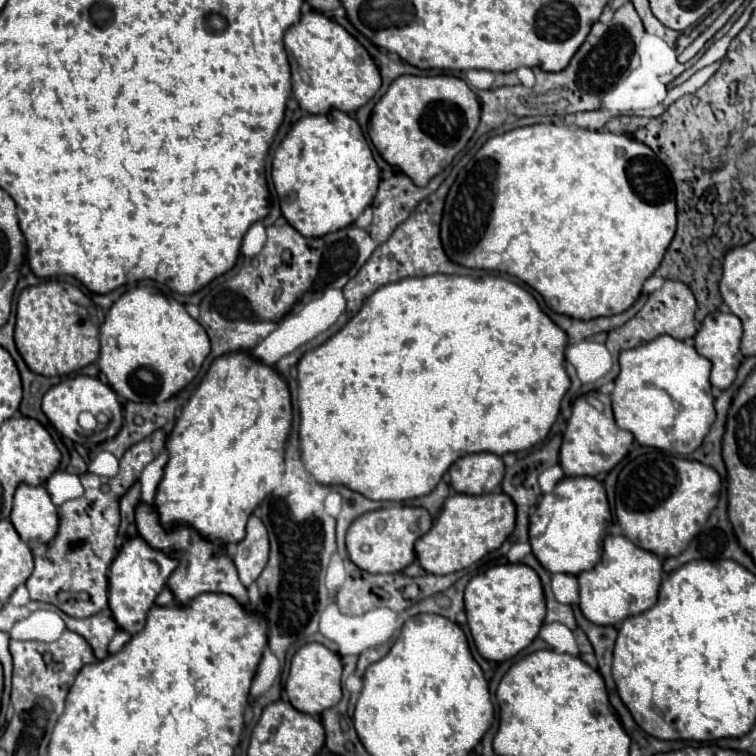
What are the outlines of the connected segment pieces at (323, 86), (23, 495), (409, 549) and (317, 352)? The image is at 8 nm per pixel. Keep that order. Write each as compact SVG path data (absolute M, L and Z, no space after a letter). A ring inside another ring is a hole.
M310 10L284 34L286 52L292 56L298 72L292 72L292 90L300 108L308 114L326 114L330 106L342 112L356 112L380 88L380 72L366 48L348 34L336 20Z
M20 484L14 494L10 522L26 544L50 542L58 532L58 514L46 488Z
M390 506L366 512L358 516L346 534L346 548L350 560L364 572L402 572L408 564L416 560L414 542L426 534L432 526L432 516L422 506ZM366 546L366 550L364 550Z
M432 274L422 278L404 278L394 284L378 288L364 304L364 308L322 346L306 352L298 362L298 406L300 406L300 456L306 470L320 484L344 484L372 500L410 500L434 490L442 474L454 464L462 452L520 452L542 444L560 412L560 402L570 388L570 378L564 366L564 350L568 338L554 326L538 300L512 279L485 274L480 278L468 275Z

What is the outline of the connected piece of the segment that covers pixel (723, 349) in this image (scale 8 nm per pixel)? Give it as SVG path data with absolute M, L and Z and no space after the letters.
M712 312L704 318L700 330L694 336L694 348L698 354L712 362L710 384L726 390L740 366L740 338L742 322L730 312Z

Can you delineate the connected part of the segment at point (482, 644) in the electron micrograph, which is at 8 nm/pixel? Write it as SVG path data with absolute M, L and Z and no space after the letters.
M498 564L474 576L466 584L464 602L476 650L482 658L496 662L510 660L524 650L536 638L546 616L542 582L526 564Z

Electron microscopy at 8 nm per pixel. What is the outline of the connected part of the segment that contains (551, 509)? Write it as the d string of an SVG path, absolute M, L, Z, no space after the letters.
M566 476L562 478L550 494L544 494L534 516L530 516L530 544L532 552L538 562L552 574L566 572L566 574L580 574L584 570L592 570L594 564L600 560L600 544L602 538L612 522L606 490L602 482L590 476Z

